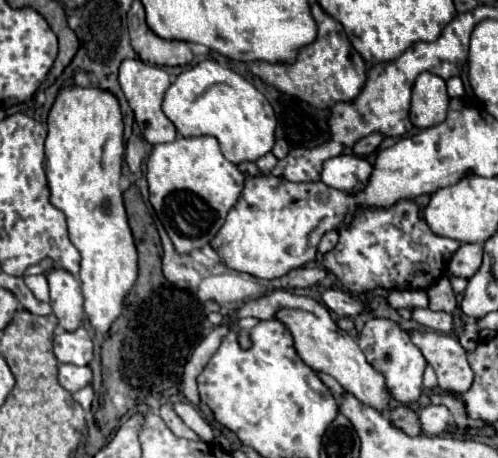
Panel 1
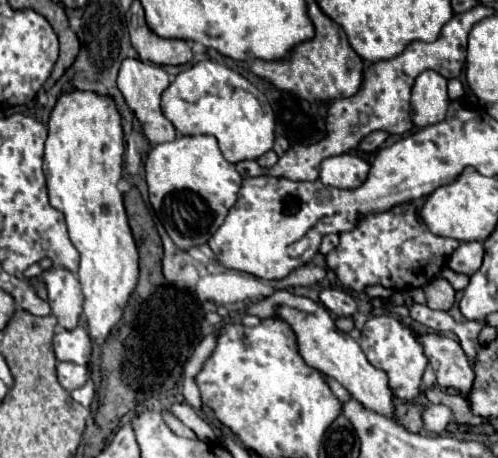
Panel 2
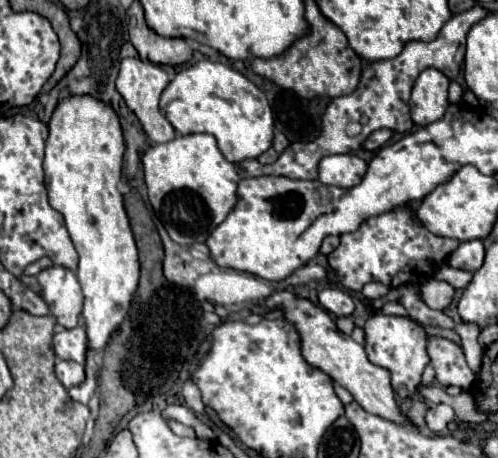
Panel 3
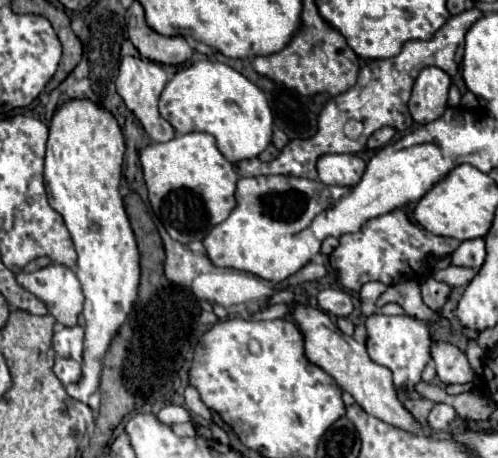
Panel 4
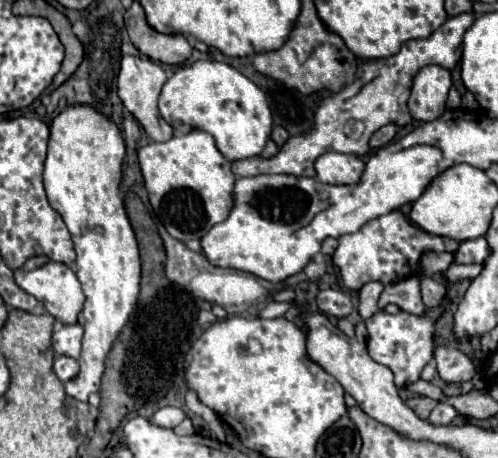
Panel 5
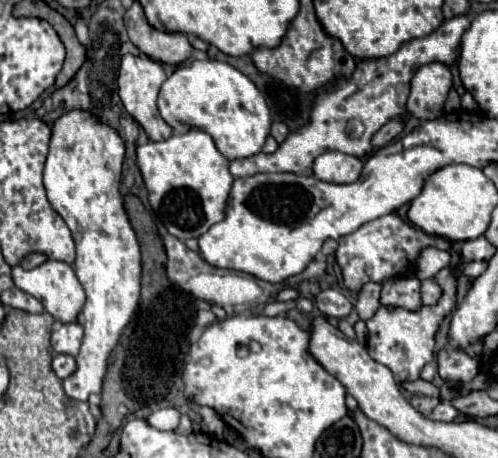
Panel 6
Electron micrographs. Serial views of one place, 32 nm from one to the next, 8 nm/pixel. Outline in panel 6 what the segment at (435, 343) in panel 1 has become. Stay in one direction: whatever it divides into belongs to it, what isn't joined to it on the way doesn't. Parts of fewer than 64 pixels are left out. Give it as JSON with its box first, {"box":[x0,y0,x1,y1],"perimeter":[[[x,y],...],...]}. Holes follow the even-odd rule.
{"box":[438,348,478,382],"perimeter":[[[456,348],[438,350],[438,374],[442,380],[470,382],[478,374],[478,360]]]}

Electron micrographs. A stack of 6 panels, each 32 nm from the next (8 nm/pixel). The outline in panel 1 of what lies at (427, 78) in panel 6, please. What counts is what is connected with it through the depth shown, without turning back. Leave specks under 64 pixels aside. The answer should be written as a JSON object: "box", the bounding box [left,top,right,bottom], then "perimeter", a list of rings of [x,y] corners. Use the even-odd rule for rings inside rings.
{"box":[410,72,448,128],"perimeter":[[[422,72],[416,78],[414,90],[412,90],[412,110],[410,120],[416,128],[430,128],[446,118],[448,108],[448,94],[446,94],[446,82],[430,72]]]}

